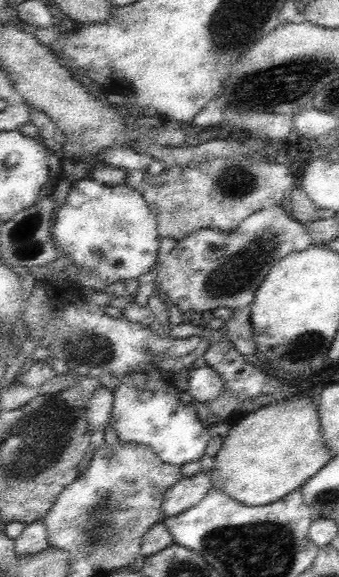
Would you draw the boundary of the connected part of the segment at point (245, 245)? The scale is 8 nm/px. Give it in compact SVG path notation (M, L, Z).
M286 203L273 205L247 216L238 228L231 232L215 231L212 228L200 228L190 232L183 240L177 242L174 249L167 255L161 256L159 262L153 266L157 270L155 286L168 303L172 303L186 313L196 311L204 313L217 308L244 309L252 303L255 292L268 271L276 262L288 256L291 252L300 252L314 245L306 223L296 220L290 215Z

